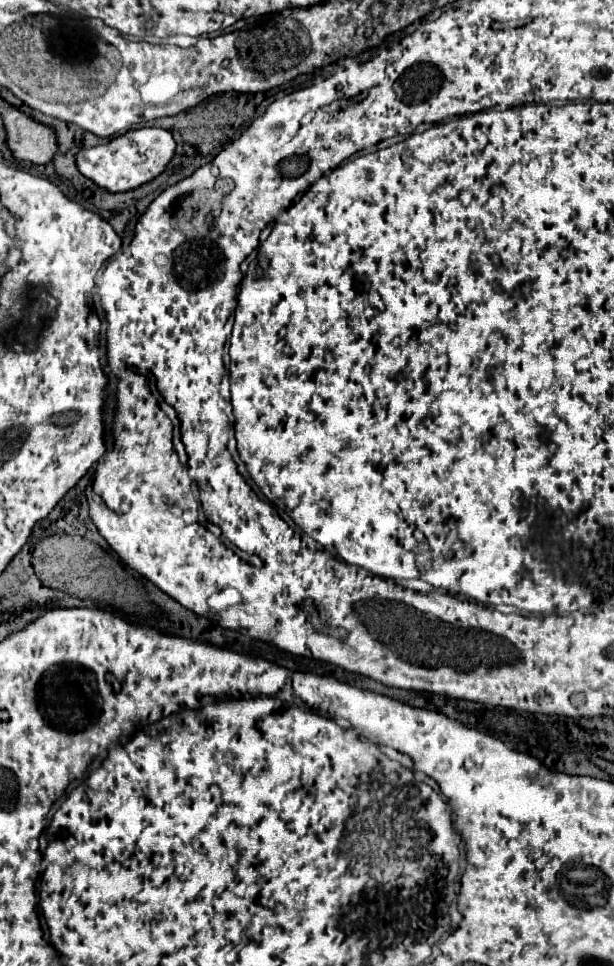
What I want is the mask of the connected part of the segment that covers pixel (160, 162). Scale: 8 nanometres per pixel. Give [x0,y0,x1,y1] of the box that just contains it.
[76,128,176,192]

